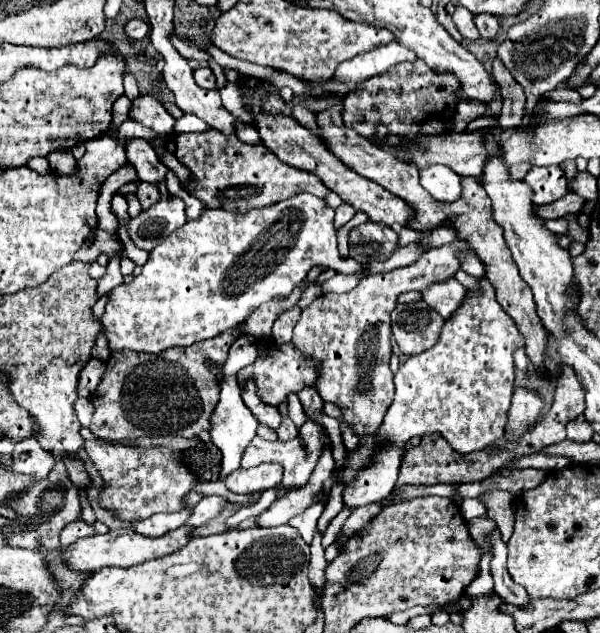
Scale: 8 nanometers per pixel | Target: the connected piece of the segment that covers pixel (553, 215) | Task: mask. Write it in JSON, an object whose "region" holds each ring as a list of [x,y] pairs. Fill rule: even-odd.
{"region":[[[566,193],[562,199],[550,203],[550,205],[542,205],[536,207],[536,215],[540,215],[542,219],[558,219],[564,217],[568,213],[580,213],[584,207],[584,199],[576,193]]]}

